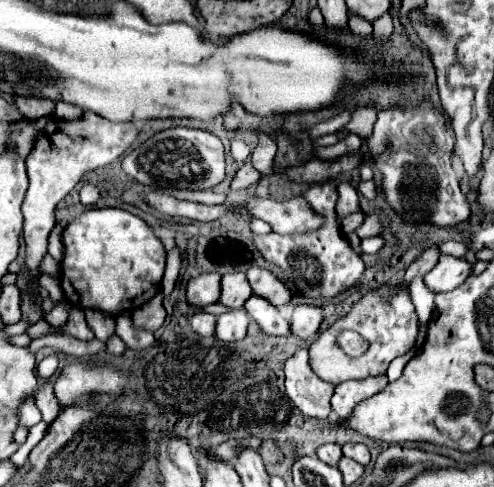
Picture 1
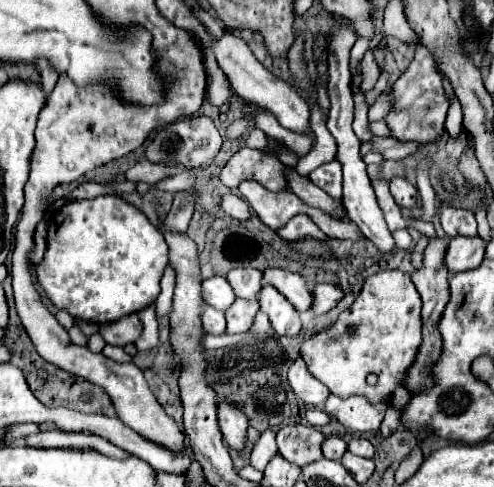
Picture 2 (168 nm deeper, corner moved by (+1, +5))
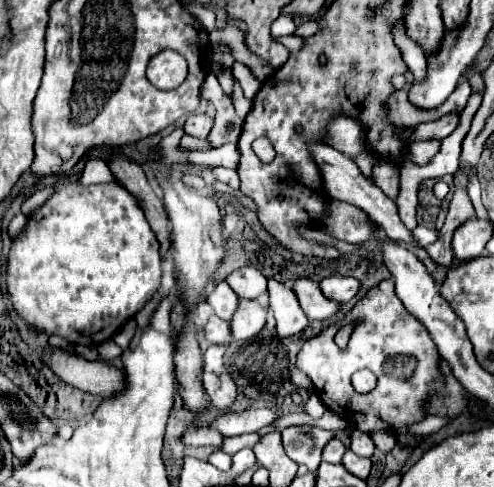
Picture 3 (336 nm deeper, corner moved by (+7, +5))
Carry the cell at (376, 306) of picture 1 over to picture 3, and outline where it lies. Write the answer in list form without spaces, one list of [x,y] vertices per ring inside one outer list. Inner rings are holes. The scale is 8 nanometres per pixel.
[[[391,279],[369,289],[341,321],[309,339],[297,355],[297,369],[313,381],[325,407],[345,419],[351,429],[363,433],[393,433],[397,443],[409,449],[419,447],[427,439],[411,433],[409,427],[425,419],[427,399],[445,387],[445,377],[439,373],[435,343],[425,327],[405,311],[405,305],[395,295],[395,283]],[[345,325],[353,325],[353,333],[347,349],[339,349],[333,337]],[[359,369],[371,369],[377,375],[377,387],[367,395],[359,395],[351,385],[351,375]]]

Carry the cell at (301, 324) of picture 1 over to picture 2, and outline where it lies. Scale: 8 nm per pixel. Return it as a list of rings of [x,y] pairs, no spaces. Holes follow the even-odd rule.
[[[319,283],[311,289],[313,301],[311,301],[311,311],[313,315],[323,315],[327,311],[331,311],[343,297],[343,291],[337,285],[327,285],[327,283]]]

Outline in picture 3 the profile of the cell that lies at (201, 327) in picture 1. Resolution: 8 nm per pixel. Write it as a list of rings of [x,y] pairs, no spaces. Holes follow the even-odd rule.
[[[211,315],[207,325],[205,325],[205,337],[209,343],[227,345],[231,341],[231,327],[227,321],[219,319],[217,315]]]

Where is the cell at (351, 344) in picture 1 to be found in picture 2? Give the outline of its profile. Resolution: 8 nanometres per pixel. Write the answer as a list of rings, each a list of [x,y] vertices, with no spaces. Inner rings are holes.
[[[303,357],[295,359],[293,365],[289,367],[289,385],[291,389],[295,391],[295,395],[305,403],[305,405],[311,405],[311,407],[321,407],[327,397],[331,395],[327,391],[327,387],[323,383],[319,383],[309,371],[307,371],[307,365],[303,363]]]

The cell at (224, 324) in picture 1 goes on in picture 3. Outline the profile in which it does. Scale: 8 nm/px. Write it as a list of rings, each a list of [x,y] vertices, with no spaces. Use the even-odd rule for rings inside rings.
[[[241,299],[239,309],[237,309],[237,313],[233,315],[233,321],[231,321],[233,339],[255,337],[263,329],[265,317],[267,317],[267,309],[261,307],[257,301]]]

